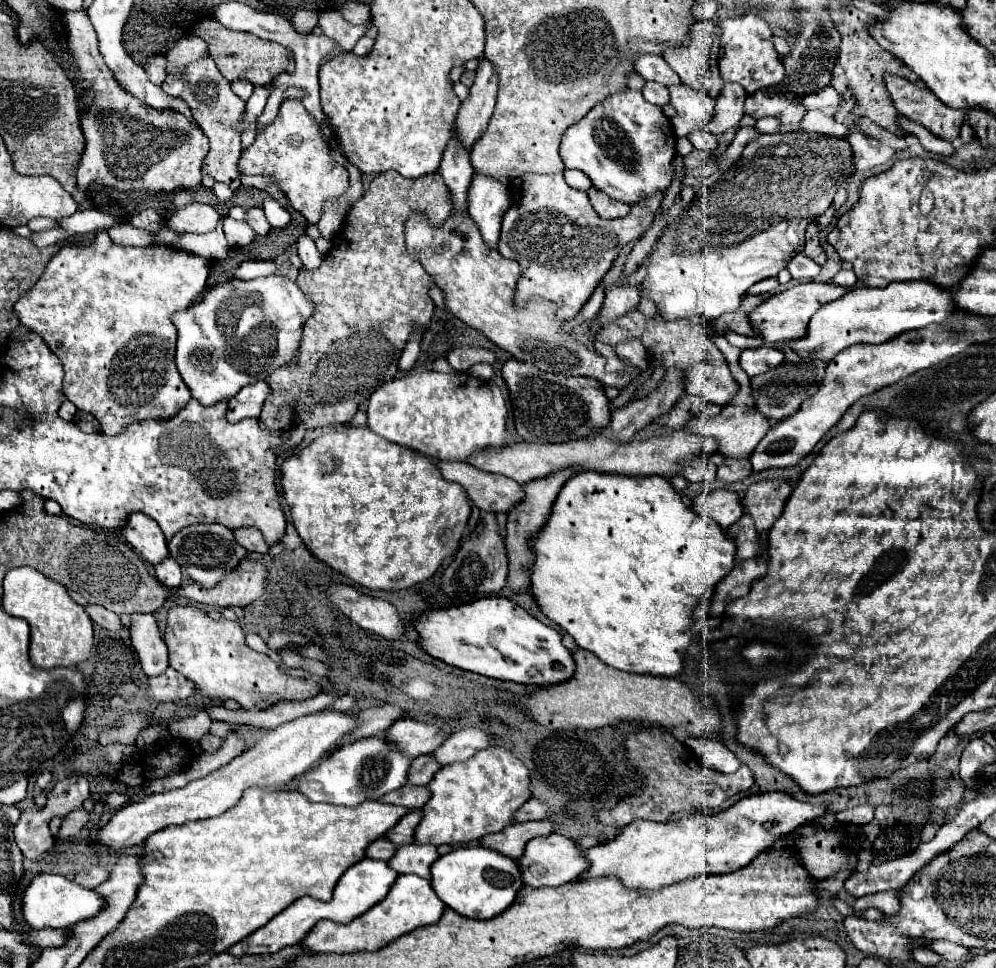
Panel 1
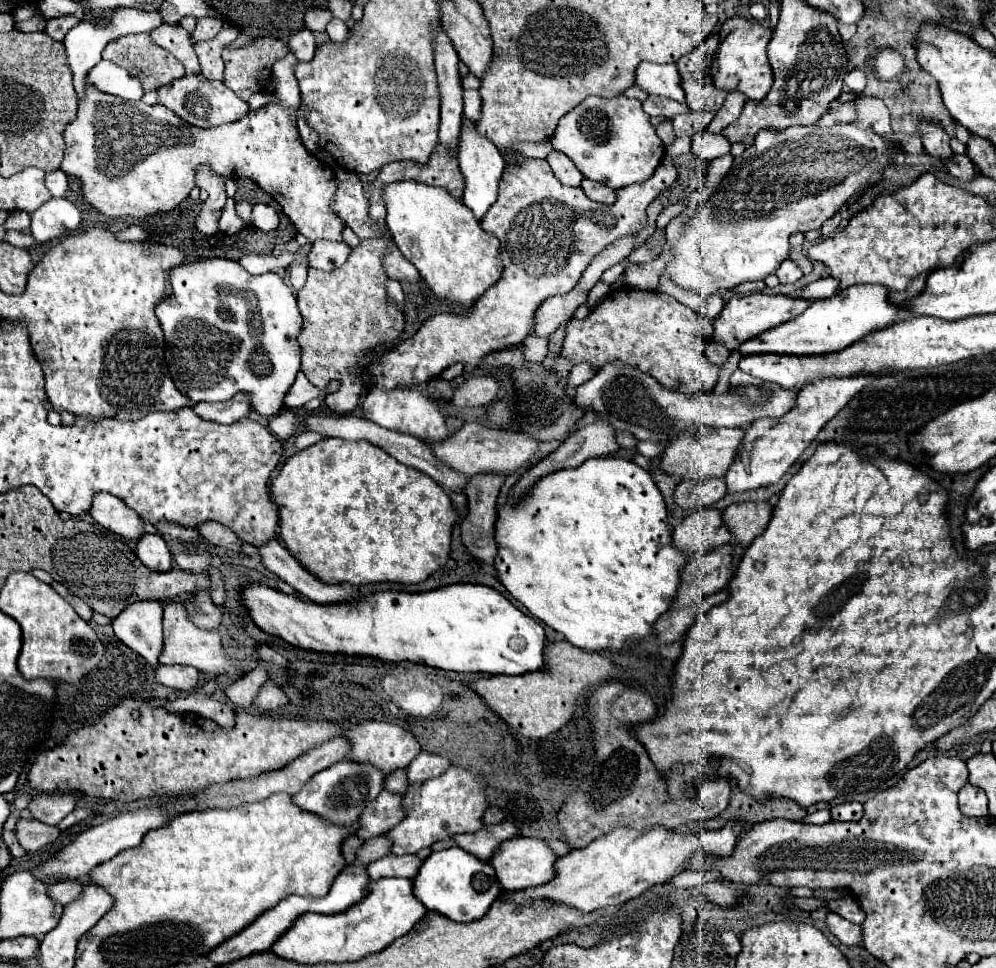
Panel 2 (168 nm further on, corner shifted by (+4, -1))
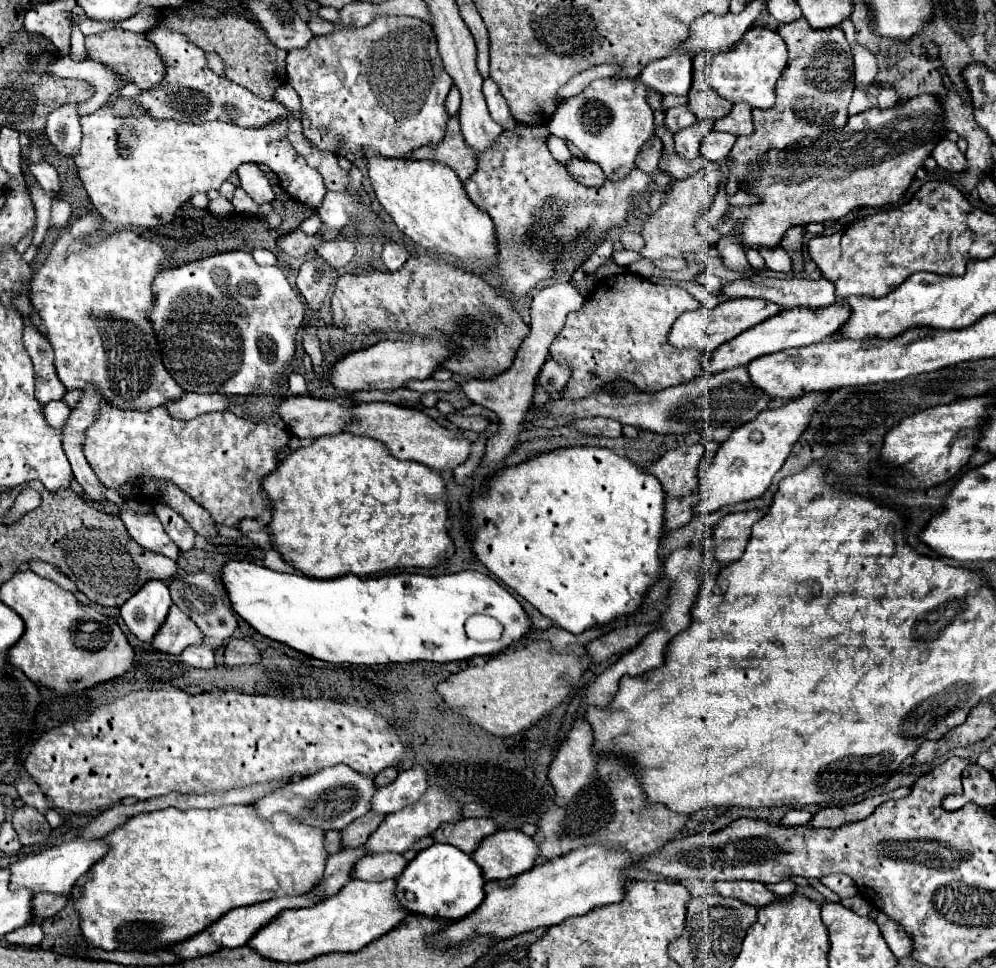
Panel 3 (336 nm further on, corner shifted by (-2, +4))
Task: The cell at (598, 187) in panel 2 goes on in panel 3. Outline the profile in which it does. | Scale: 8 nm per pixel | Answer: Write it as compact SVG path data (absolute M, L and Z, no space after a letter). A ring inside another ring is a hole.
M574 158L574 160L568 162L566 168L568 168L568 172L572 172L572 176L574 176L578 182L582 182L582 184L586 184L586 186L598 188L598 186L602 186L602 184L606 182L606 176L604 176L602 168L600 168L598 164L594 164L594 162Z

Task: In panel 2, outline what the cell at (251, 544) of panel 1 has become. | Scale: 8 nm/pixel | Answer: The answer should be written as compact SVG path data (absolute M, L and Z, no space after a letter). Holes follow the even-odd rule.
M204 521L200 525L196 525L196 531L210 543L210 545L218 545L230 551L240 551L240 539L234 537L234 533L230 533L230 529L218 525L216 521Z

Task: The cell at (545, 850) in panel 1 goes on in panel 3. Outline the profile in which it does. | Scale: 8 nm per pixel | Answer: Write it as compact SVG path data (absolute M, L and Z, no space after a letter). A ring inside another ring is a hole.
M498 830L472 854L486 880L506 880L534 868L540 848L532 836L520 830Z

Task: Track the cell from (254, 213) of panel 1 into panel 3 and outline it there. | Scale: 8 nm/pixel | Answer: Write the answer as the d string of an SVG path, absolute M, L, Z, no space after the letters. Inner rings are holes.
M238 186L236 188L236 192L234 192L234 198L232 198L232 204L234 204L234 208L236 208L236 212L240 212L240 214L246 214L246 216L254 216L254 212L256 212L256 204L254 204L254 200Z

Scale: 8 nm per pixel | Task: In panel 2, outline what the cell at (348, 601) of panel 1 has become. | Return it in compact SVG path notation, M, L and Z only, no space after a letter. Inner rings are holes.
M276 539L264 543L258 547L258 553L262 557L262 565L278 575L282 581L286 581L294 591L306 595L308 599L316 603L338 603L338 601L348 601L352 599L340 585L326 585L312 577L292 555L290 551L280 545Z

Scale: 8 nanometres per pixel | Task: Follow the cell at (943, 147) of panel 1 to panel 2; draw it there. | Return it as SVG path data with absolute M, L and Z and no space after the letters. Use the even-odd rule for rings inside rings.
M964 153L964 155L954 155L950 161L942 161L948 169L948 173L952 177L956 177L958 181L964 181L964 183L970 183L974 177L976 177L976 169L970 161L970 157Z

